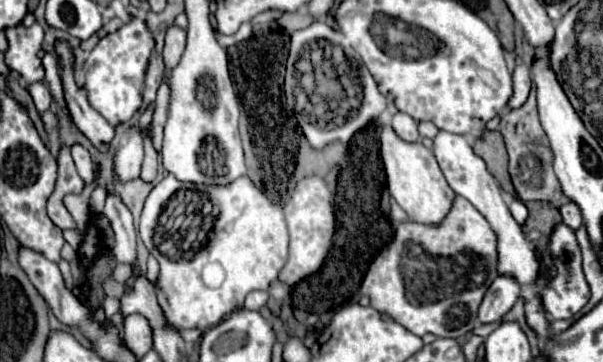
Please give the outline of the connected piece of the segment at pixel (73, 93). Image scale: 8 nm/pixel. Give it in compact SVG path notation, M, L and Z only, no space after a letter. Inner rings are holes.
M59 42L55 50L57 50L57 54L61 56L61 62L63 62L61 80L63 80L65 100L67 100L71 118L73 118L75 126L89 138L89 142L91 142L101 154L105 154L105 152L109 150L109 142L113 140L113 134L115 134L115 132L113 132L113 128L107 124L107 120L89 106L87 96L85 96L85 90L75 84L73 72L71 72L71 60L73 60L71 48L69 48L65 42Z

